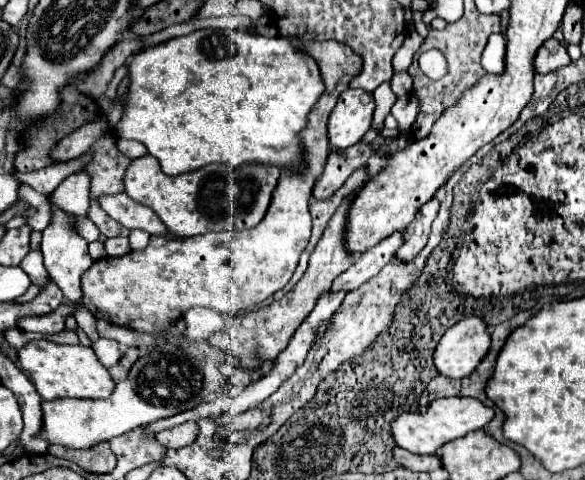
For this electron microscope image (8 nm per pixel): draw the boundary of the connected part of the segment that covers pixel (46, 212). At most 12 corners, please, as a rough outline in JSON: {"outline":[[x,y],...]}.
{"outline":[[27,184],[21,186],[21,200],[35,208],[27,226],[43,232],[51,222],[51,204]]}

